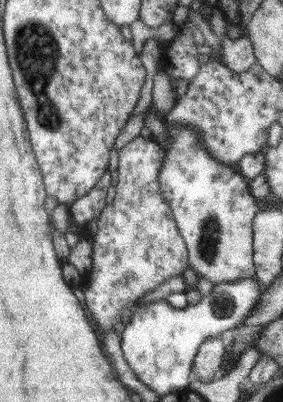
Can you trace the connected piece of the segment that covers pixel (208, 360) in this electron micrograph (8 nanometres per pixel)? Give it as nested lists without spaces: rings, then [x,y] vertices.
[[[218,335],[207,337],[200,343],[192,362],[196,381],[206,383],[212,381],[216,373],[220,373],[219,367],[221,367],[224,352],[222,340]]]

